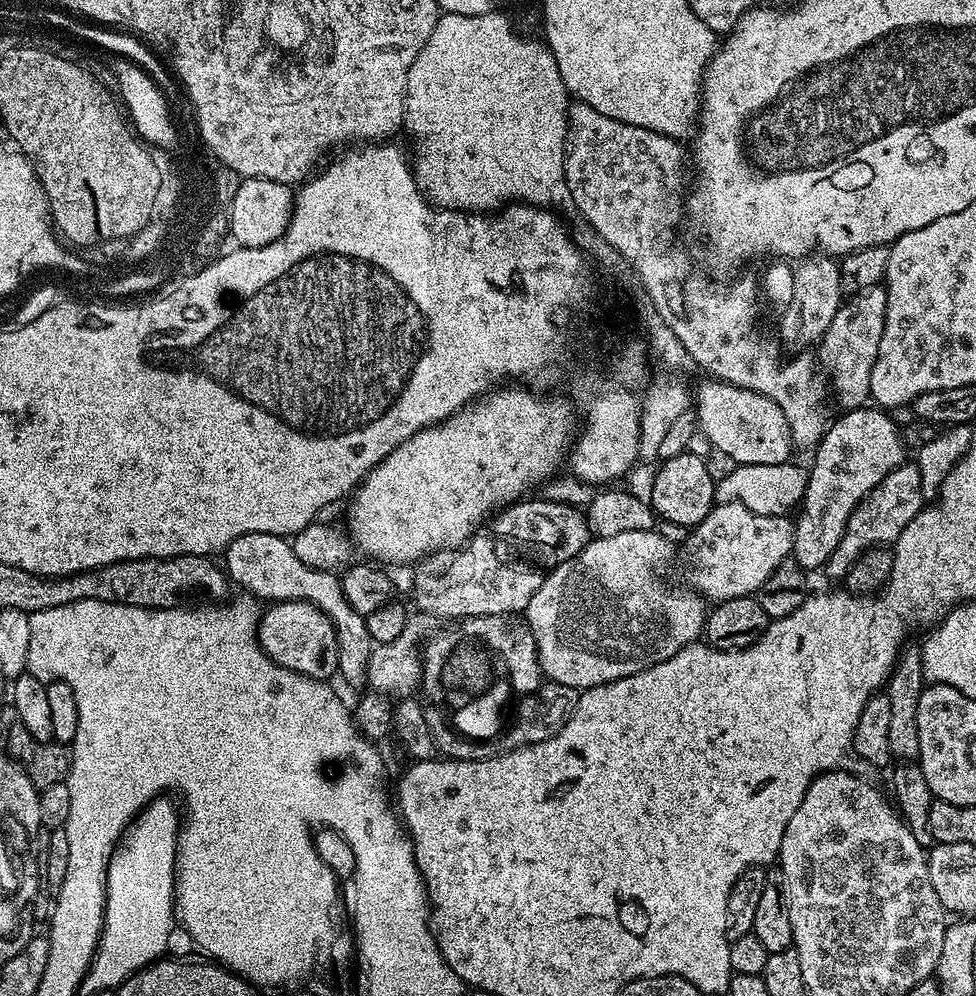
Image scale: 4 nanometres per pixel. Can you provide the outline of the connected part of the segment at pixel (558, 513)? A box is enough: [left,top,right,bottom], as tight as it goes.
[490,498,589,562]

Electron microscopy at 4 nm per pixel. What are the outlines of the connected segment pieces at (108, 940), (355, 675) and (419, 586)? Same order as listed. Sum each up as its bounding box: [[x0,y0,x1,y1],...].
[[94,798,182,976],[222,532,374,684],[404,534,545,622]]

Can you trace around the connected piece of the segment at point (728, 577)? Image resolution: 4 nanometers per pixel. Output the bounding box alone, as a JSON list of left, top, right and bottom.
[688,502,794,602]

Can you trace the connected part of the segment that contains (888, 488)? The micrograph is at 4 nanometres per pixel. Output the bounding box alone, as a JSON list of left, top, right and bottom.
[822,462,926,580]

